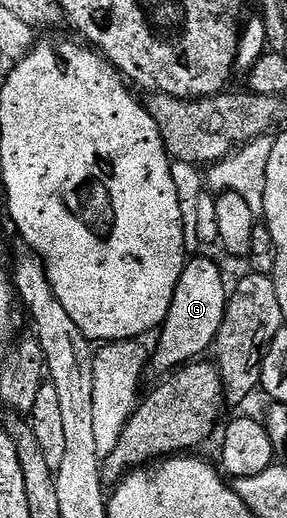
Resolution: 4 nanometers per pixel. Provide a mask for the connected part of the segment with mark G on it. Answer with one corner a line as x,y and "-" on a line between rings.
196,257
184,266
184,274
176,284
174,299
170,303
168,317
158,330
160,342
156,345
156,353
151,354
150,365
160,375
175,371
199,358
213,348
216,336
222,327
224,309
228,305
230,293
224,290
224,277
220,269
208,257

